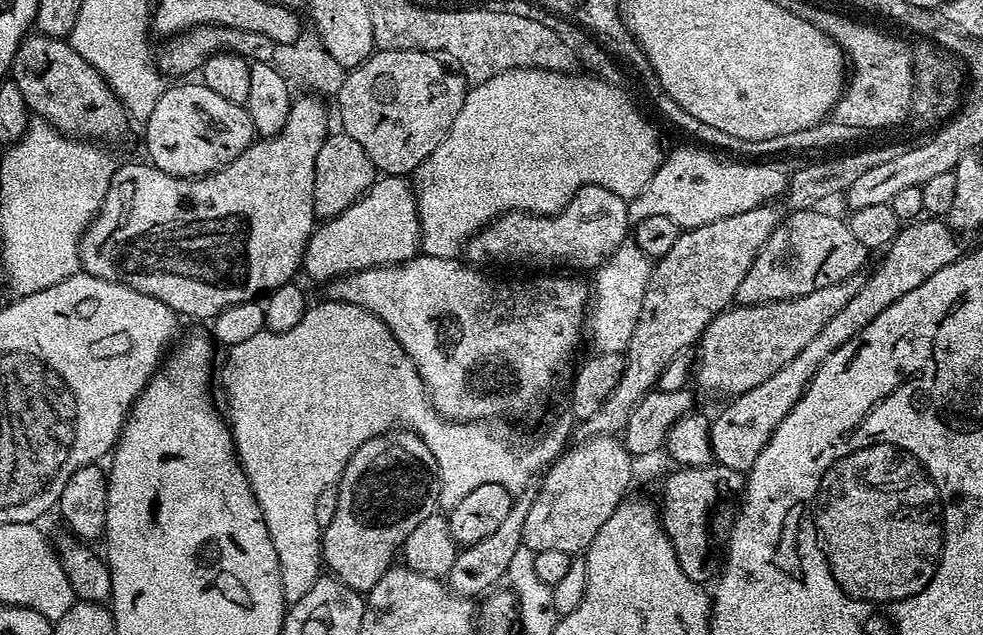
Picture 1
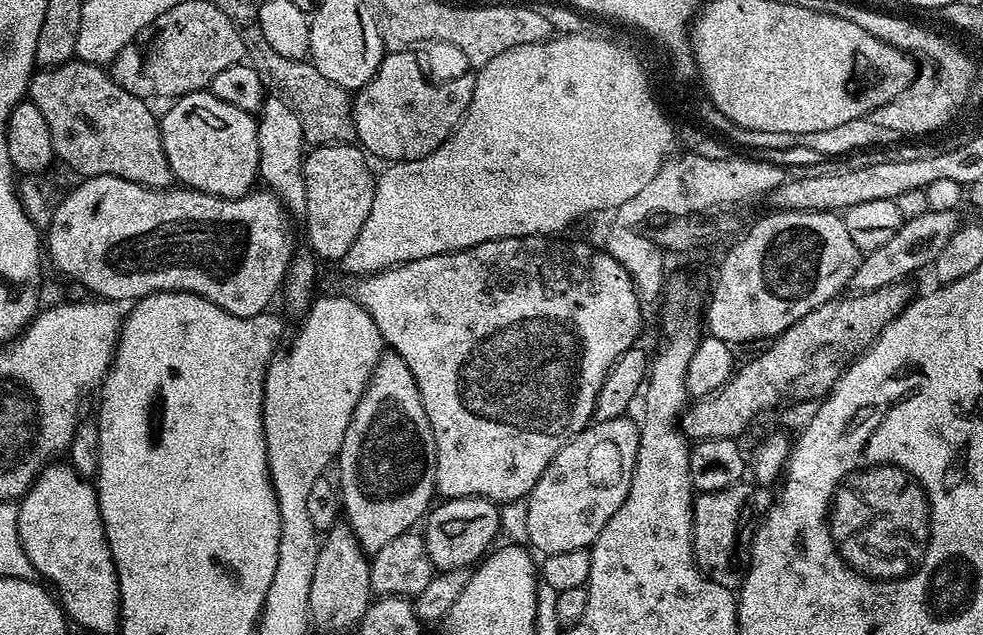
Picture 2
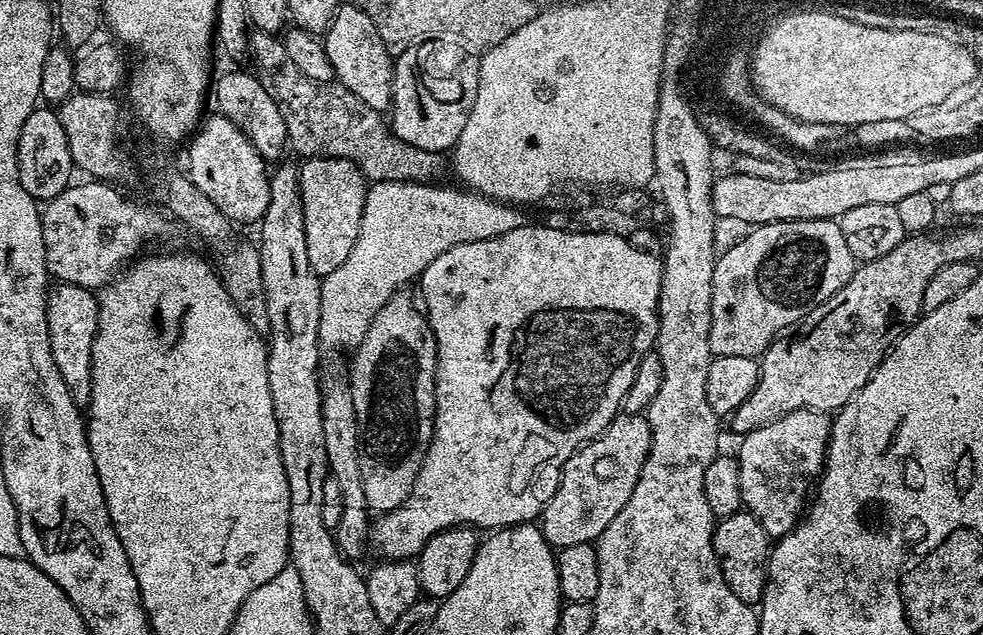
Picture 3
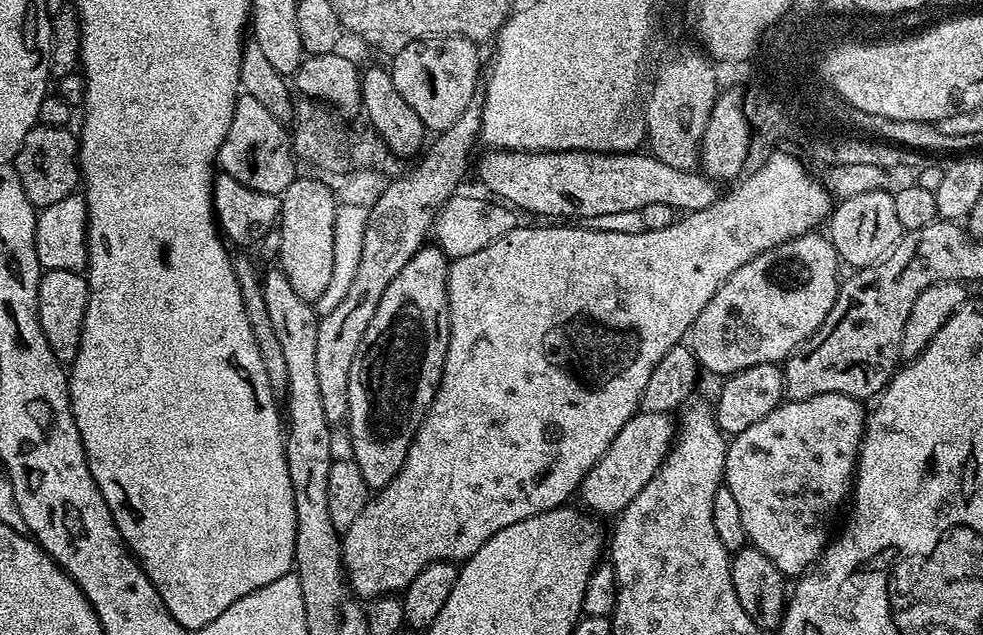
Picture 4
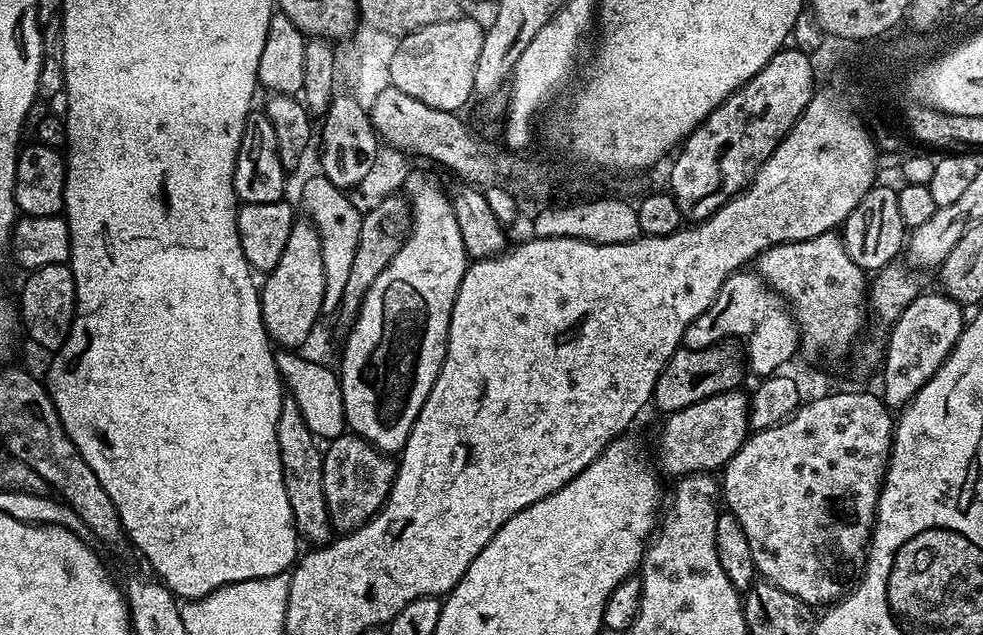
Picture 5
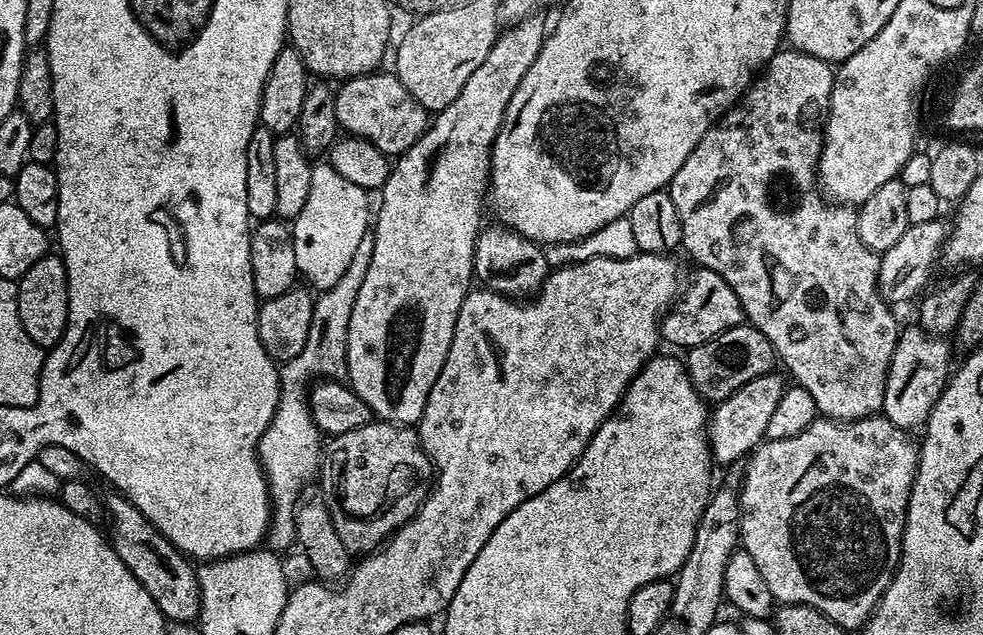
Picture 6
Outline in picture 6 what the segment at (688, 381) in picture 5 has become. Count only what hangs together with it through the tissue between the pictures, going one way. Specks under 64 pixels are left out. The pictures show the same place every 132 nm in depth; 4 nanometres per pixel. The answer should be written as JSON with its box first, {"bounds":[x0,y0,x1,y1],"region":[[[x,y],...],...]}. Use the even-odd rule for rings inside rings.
{"bounds":[686,322,777,402],"region":[[[747,322],[734,326],[706,343],[686,352],[686,367],[692,384],[698,394],[708,402],[719,402],[728,397],[729,392],[746,386],[754,378],[773,371],[777,363],[776,351],[770,346],[766,334]]]}

